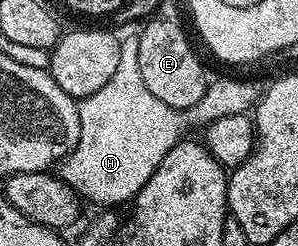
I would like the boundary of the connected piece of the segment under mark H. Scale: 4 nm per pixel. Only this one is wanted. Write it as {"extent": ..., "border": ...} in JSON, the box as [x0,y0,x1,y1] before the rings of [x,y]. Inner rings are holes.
{"extent":[56,37,260,208],"border":[[[123,37],[121,44],[120,65],[112,80],[108,80],[100,92],[78,102],[80,140],[56,170],[59,178],[85,197],[87,194],[92,201],[99,202],[102,208],[118,208],[114,206],[135,198],[140,188],[148,184],[152,172],[156,172],[167,152],[183,141],[186,125],[205,128],[222,116],[253,111],[260,97],[259,87],[242,78],[218,78],[207,85],[204,96],[196,105],[189,106],[184,112],[174,110],[144,88],[137,37]]]}

